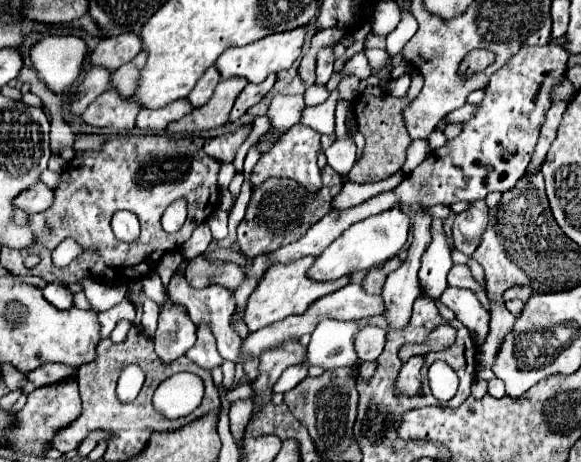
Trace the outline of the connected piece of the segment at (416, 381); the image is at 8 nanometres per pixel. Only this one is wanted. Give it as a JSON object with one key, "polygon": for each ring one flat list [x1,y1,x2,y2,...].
{"polygon":[[414,356,410,358,402,370,400,370,400,376,398,376,398,382,396,382,396,388,408,396,414,396,418,394,418,388,420,388,420,368,422,368,422,356]]}

